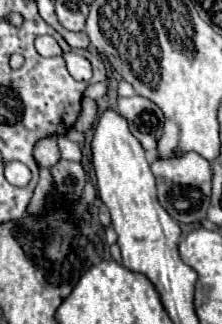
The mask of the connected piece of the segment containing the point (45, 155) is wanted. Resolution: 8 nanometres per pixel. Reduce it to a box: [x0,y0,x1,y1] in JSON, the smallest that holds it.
[35,136,59,168]

